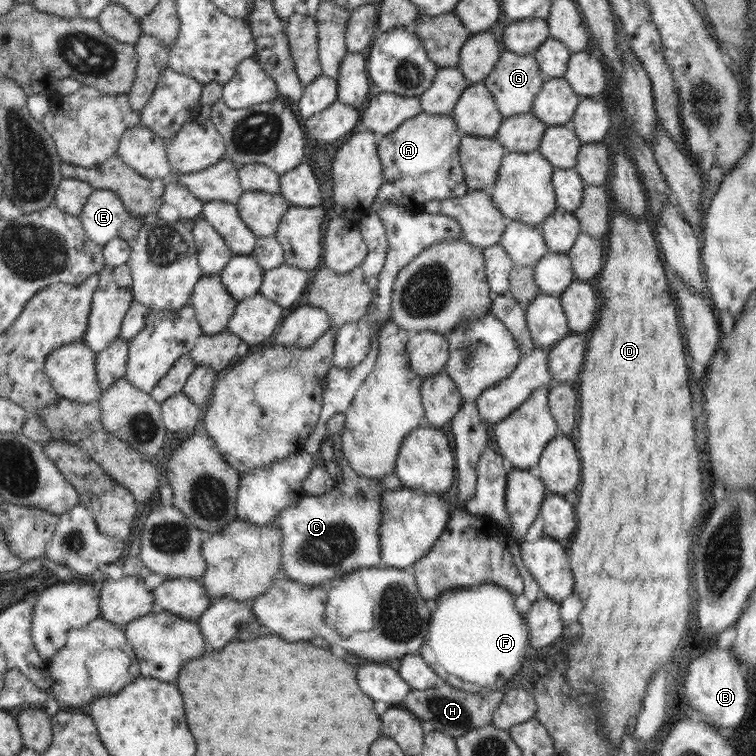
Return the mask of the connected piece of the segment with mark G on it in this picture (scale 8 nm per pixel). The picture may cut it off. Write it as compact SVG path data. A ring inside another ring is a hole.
M502 49L498 64L483 80L483 83L494 96L494 102L496 102L500 114L506 118L531 113L534 98L540 92L545 79L533 55L518 55Z

